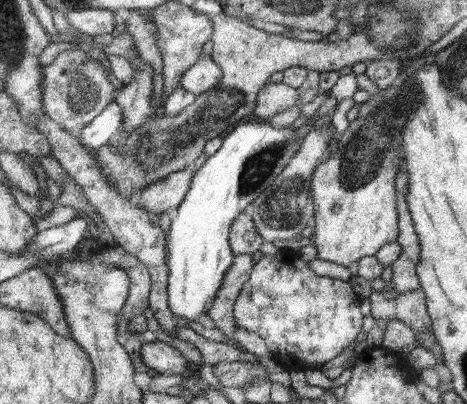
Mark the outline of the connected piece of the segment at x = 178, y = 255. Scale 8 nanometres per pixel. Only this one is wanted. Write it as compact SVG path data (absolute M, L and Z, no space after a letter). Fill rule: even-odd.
M242 120L223 135L218 152L209 156L199 169L195 169L190 190L178 209L172 212L172 224L165 236L165 247L170 255L167 303L174 316L195 321L200 314L208 312L208 306L221 290L224 274L229 273L232 268L234 254L230 250L232 244L228 244L230 226L233 226L238 215L246 212L258 196L269 189L274 179L300 149L303 138L297 139L294 136L295 130L297 129L292 128L292 125L284 129L272 127L268 120Z

